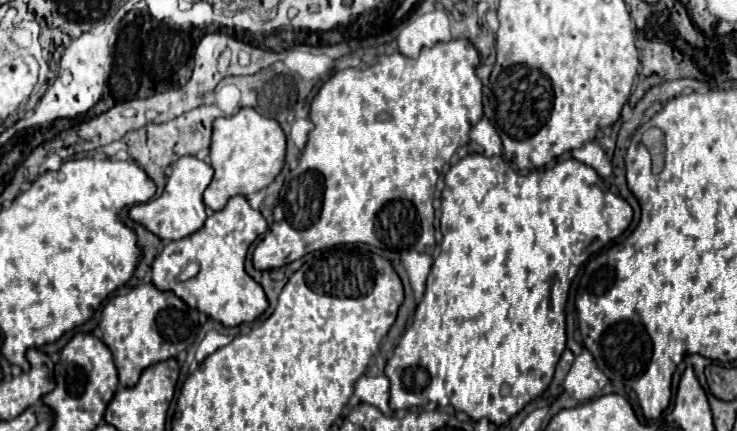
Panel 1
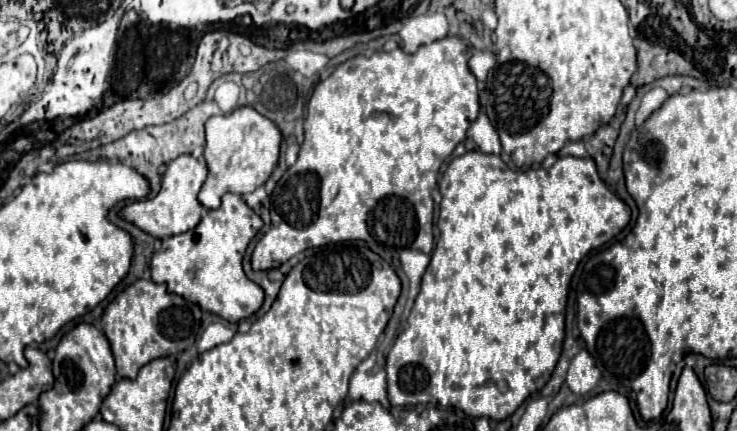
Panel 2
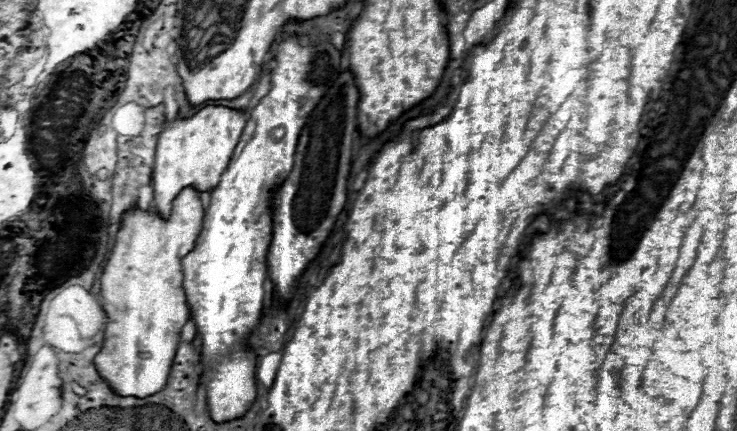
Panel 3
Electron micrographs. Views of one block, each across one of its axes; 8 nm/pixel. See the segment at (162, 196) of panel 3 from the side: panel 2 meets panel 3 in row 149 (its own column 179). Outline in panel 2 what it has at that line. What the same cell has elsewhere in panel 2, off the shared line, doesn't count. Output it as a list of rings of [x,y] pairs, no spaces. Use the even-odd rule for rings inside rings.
[[[184,154],[172,160],[162,176],[162,188],[158,196],[146,198],[146,200],[136,200],[128,206],[122,208],[122,218],[128,222],[136,224],[140,230],[148,232],[154,238],[170,238],[176,234],[184,234],[188,230],[194,230],[202,218],[202,204],[198,202],[198,192],[208,176],[208,168],[202,160]]]

